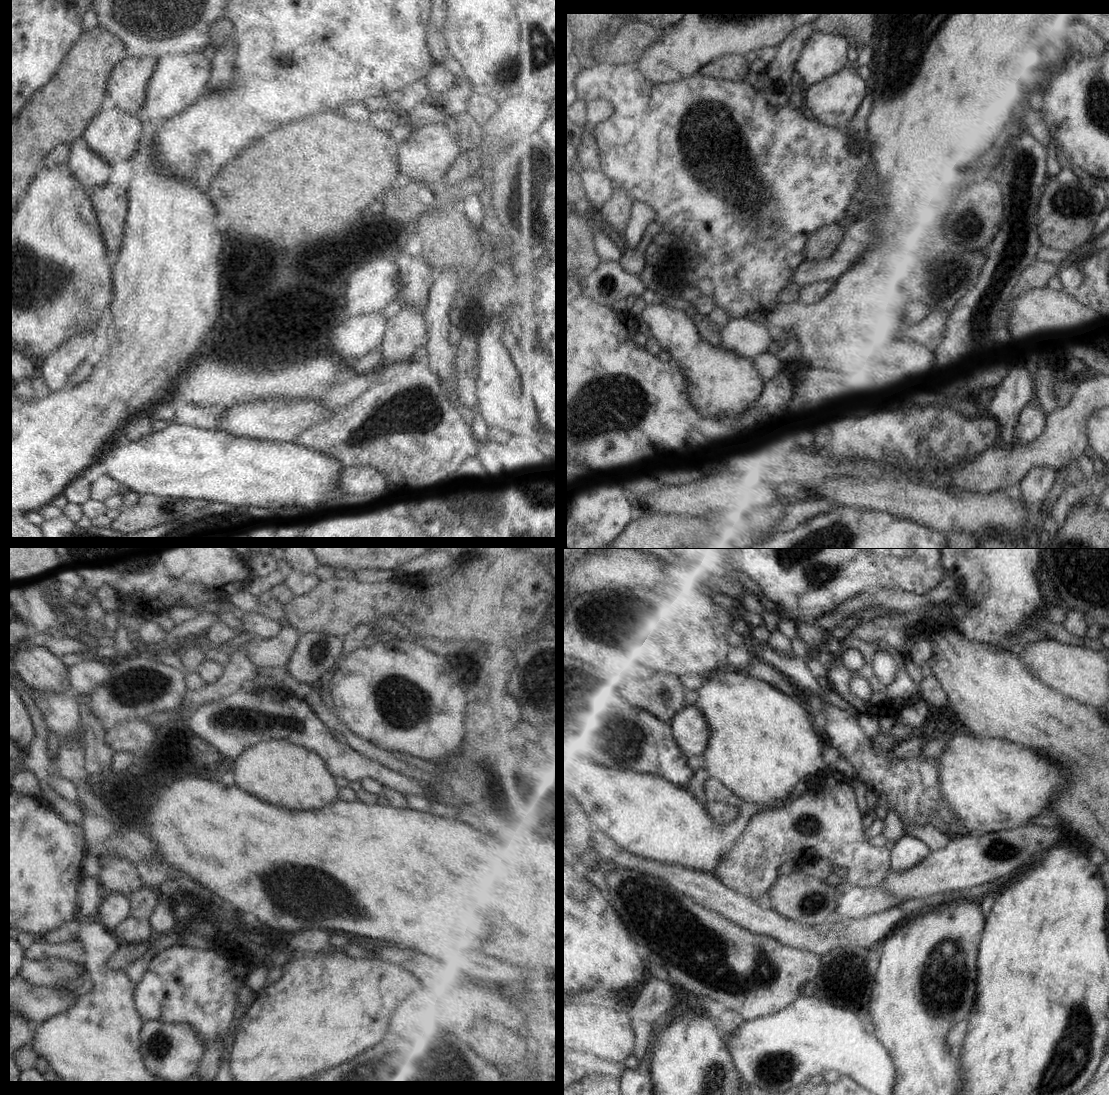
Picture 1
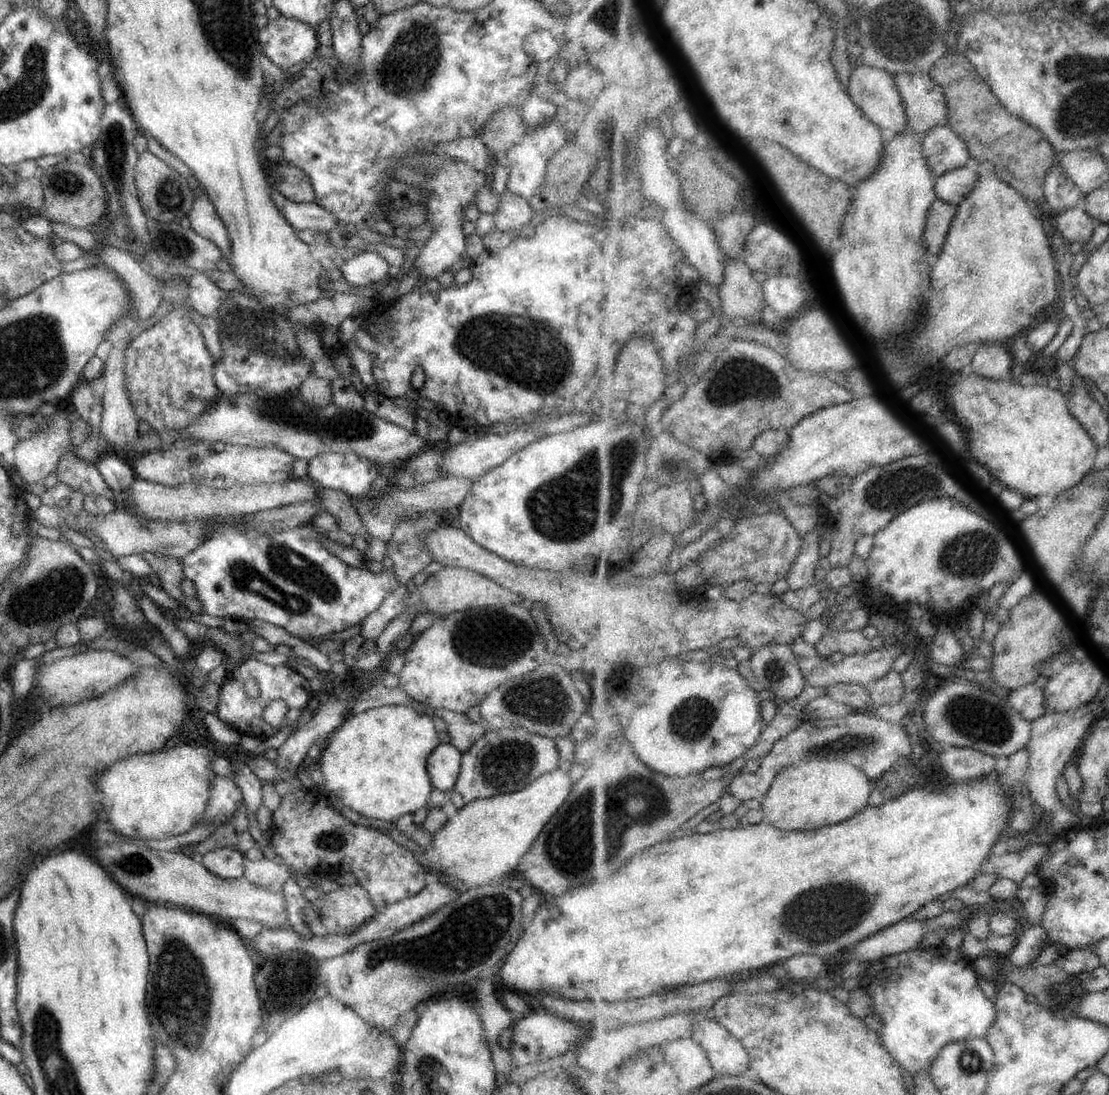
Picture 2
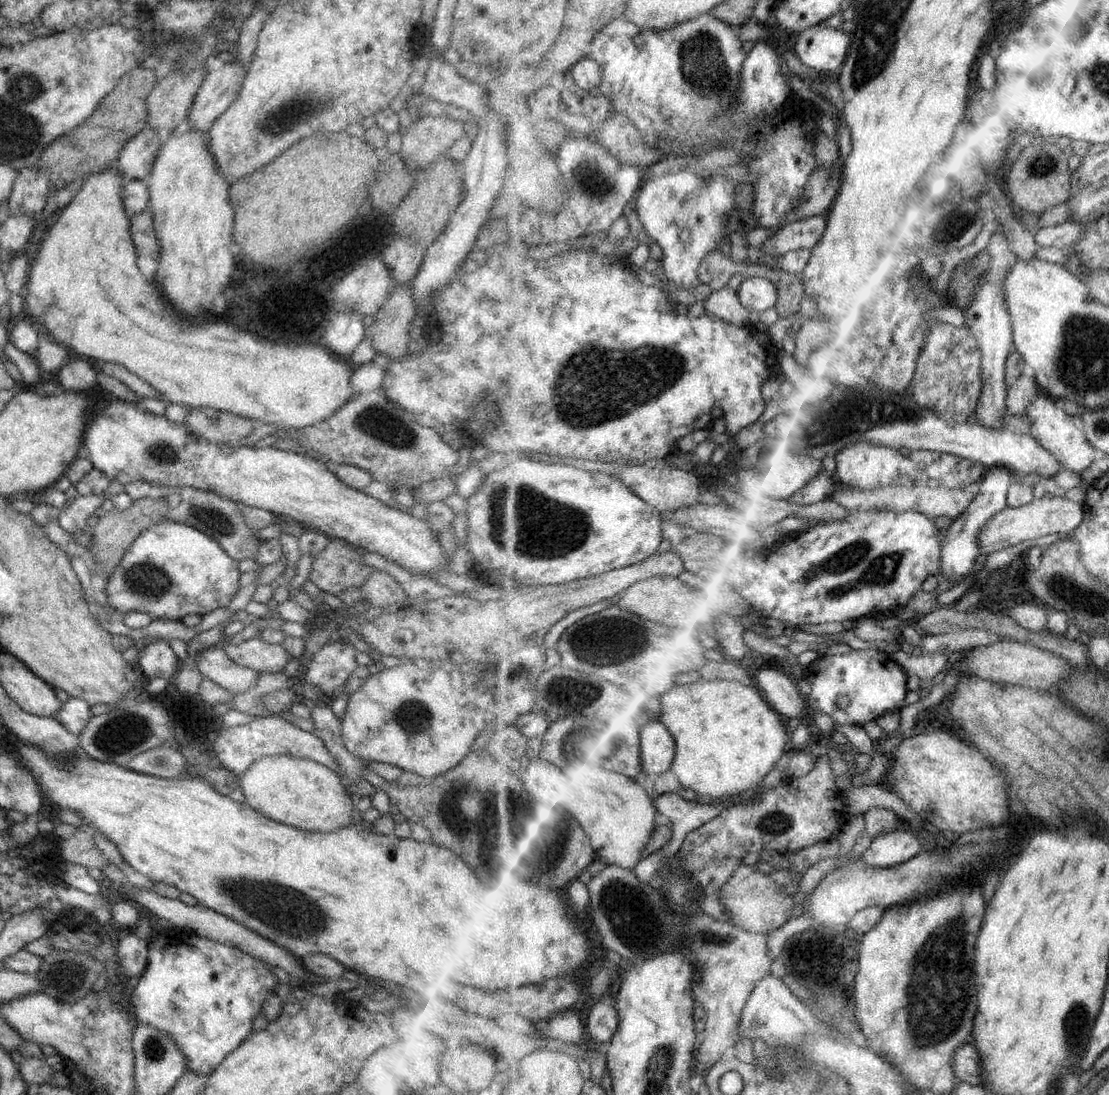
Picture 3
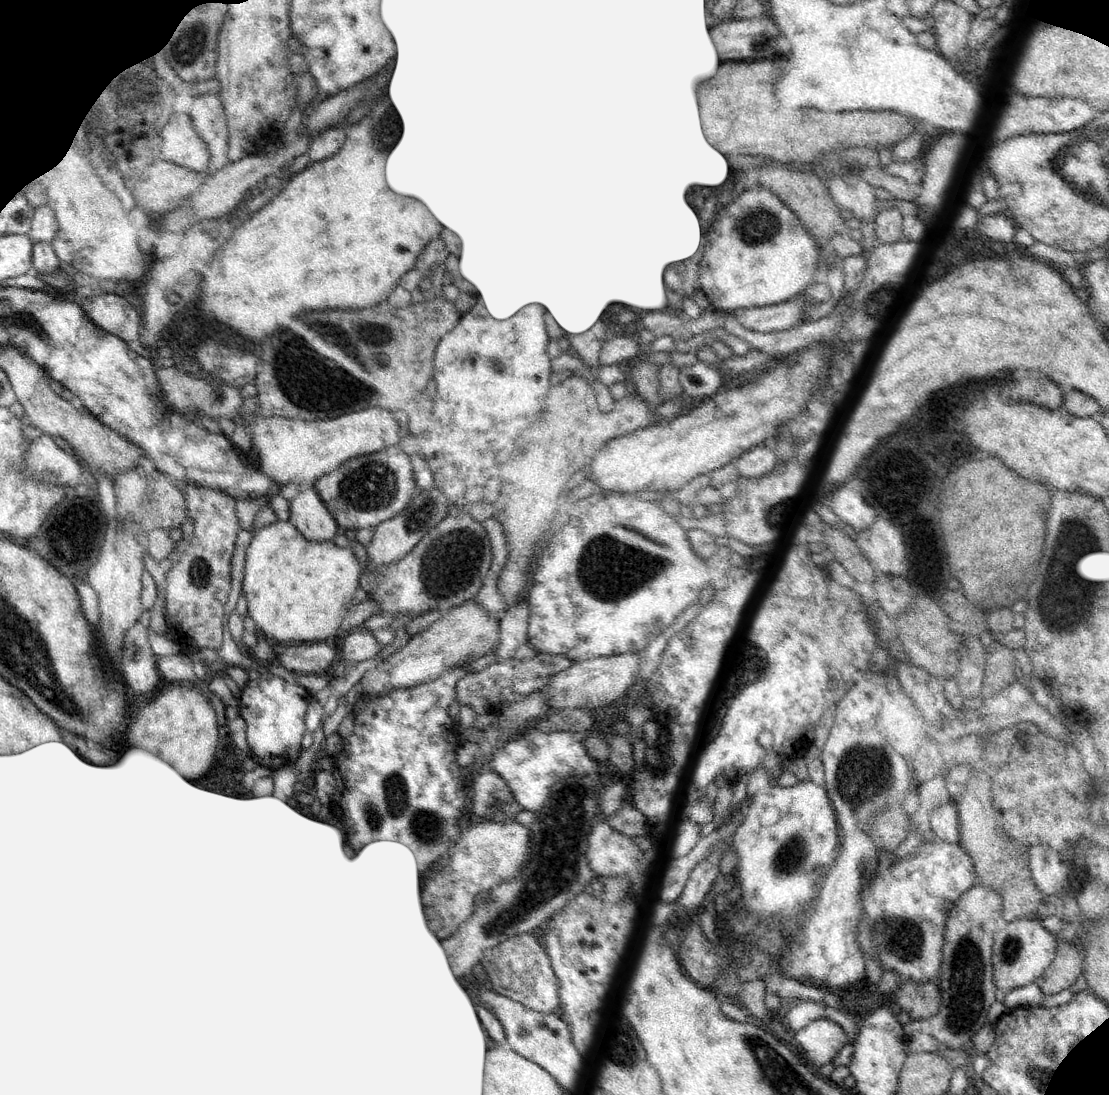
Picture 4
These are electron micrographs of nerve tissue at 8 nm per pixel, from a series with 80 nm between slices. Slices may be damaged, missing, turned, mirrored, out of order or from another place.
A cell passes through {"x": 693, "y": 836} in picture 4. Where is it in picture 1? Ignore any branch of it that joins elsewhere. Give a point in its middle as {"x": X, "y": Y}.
{"x": 743, "y": 336}

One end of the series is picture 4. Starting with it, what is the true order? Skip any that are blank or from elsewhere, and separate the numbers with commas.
4, 3, 2, 1

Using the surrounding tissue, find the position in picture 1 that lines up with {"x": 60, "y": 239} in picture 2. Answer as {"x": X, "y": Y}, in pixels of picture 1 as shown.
{"x": 1084, "y": 264}

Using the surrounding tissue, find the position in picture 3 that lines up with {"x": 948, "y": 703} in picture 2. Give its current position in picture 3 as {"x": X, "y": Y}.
{"x": 158, "y": 714}

